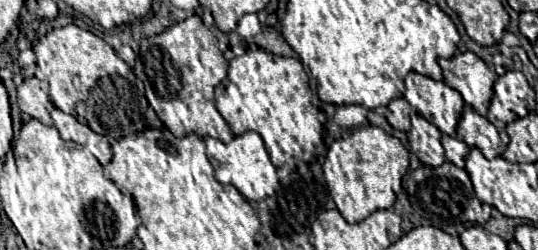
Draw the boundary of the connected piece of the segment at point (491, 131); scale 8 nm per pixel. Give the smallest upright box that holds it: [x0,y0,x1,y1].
[456,105,509,159]

